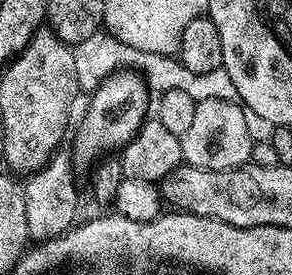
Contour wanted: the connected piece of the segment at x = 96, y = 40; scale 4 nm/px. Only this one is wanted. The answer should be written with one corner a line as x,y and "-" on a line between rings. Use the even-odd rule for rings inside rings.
101,34
88,37
84,41
73,44
74,61
76,63
76,77
78,78
79,88
83,92
93,92
94,88
101,82
105,69
130,69
136,64
137,70
141,72
146,81
146,86
151,92
161,93
168,89
180,89
183,93
188,93
188,97
193,99
229,99
231,101
238,99
236,85
232,85
232,77
221,69
212,73
192,73
192,69
184,69
184,65
179,63
177,58
169,55
157,55
147,51
137,51
113,37
102,39

